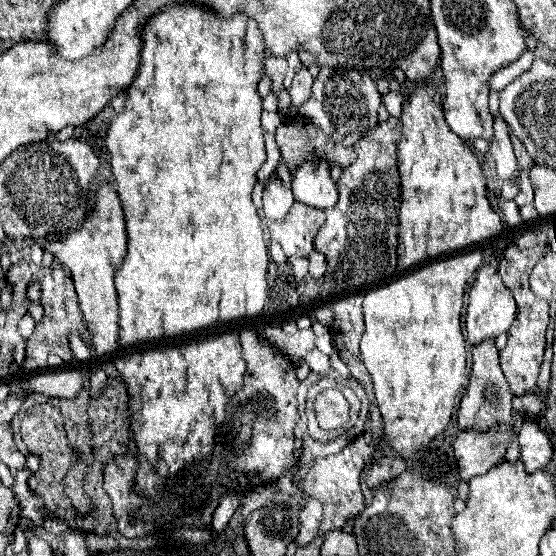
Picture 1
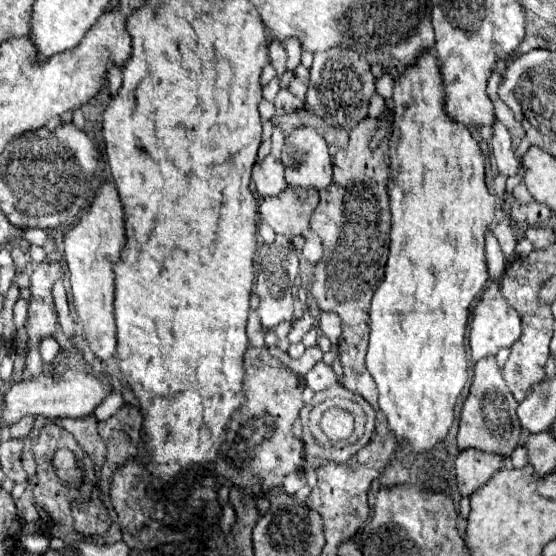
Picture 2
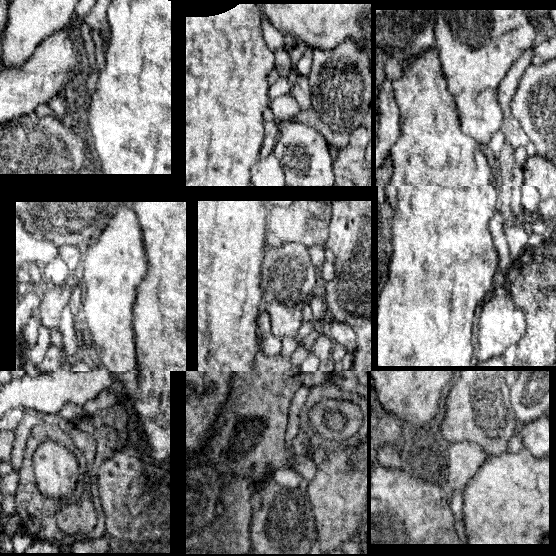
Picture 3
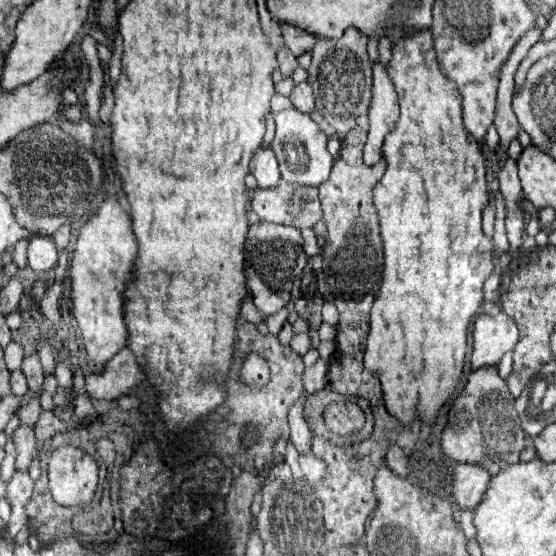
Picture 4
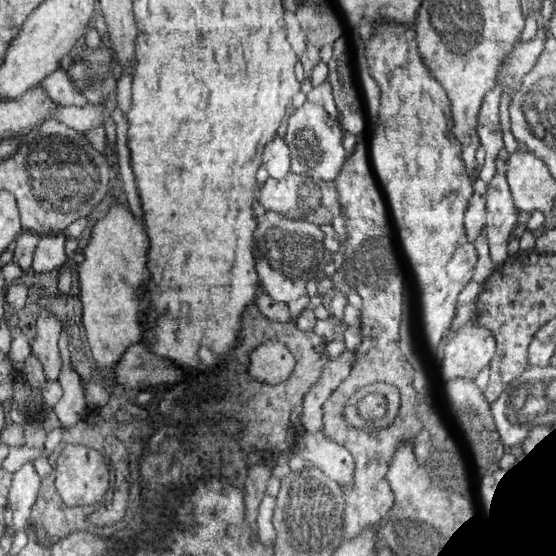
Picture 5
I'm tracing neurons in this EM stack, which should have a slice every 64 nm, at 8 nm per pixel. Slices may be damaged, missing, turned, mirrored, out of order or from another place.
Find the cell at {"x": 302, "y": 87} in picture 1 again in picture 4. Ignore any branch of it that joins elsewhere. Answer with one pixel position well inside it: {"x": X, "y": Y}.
{"x": 304, "y": 101}

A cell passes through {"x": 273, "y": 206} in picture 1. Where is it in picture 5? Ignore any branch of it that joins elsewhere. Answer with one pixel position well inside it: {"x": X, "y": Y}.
{"x": 277, "y": 157}

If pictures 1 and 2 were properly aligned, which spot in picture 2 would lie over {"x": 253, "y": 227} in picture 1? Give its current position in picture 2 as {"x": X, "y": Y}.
{"x": 248, "y": 210}

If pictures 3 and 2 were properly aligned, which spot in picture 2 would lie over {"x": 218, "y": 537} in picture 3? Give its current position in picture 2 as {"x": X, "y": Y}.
{"x": 222, "y": 539}

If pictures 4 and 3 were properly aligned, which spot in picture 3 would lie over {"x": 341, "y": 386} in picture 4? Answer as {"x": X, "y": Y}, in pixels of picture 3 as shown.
{"x": 337, "y": 384}

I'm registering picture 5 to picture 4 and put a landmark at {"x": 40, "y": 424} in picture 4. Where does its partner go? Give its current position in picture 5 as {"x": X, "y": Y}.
{"x": 44, "y": 423}

